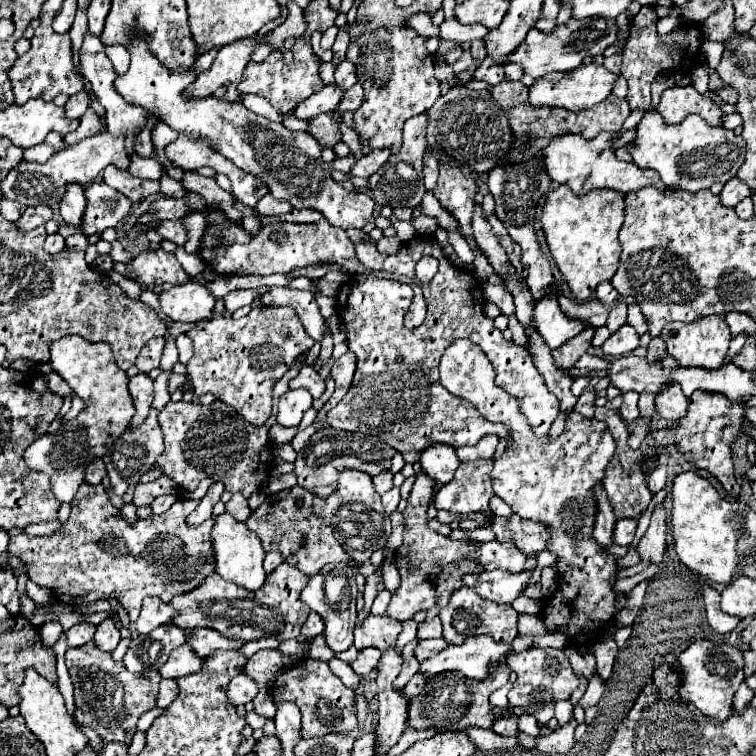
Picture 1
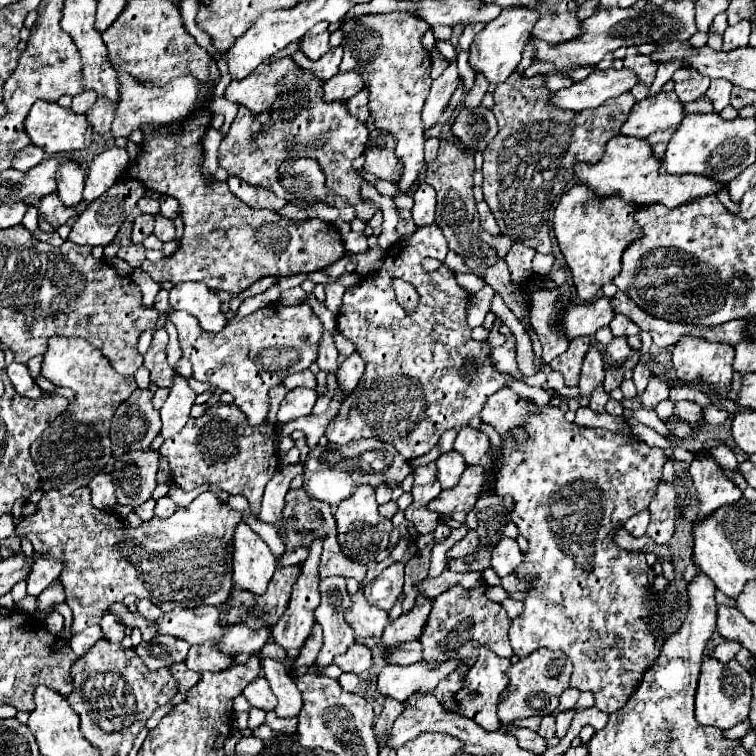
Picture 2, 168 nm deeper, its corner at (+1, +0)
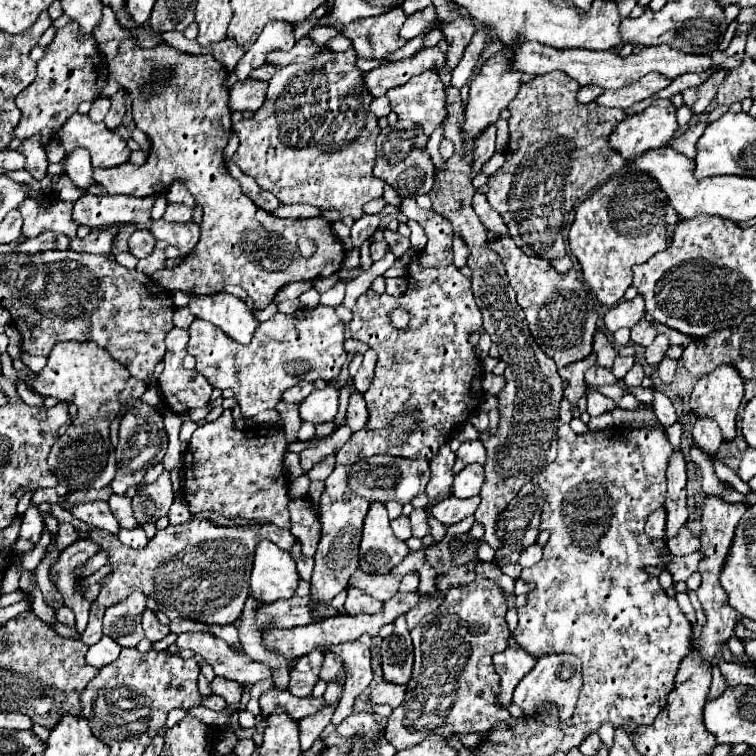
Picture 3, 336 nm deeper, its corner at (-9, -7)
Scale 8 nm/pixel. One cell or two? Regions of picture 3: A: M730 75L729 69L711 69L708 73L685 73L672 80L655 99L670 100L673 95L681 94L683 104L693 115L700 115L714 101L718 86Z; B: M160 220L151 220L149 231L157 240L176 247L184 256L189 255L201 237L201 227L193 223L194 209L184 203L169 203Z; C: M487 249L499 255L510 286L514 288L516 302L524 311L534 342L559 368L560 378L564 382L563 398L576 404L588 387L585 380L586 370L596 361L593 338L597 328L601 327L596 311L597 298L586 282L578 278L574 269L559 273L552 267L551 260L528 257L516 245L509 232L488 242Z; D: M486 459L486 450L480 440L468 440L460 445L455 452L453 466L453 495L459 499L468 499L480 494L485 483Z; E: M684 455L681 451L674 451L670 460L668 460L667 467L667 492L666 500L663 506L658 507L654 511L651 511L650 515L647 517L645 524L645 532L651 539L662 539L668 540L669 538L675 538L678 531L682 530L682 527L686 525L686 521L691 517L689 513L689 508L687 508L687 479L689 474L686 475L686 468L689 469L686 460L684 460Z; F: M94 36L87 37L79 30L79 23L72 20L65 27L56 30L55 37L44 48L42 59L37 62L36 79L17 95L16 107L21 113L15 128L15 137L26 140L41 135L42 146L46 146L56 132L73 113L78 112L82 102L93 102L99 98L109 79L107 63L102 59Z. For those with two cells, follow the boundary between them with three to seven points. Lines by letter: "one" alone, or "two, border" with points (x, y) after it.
A: two, border (715, 69), (702, 84), (690, 86), (680, 93)
B: two, border (163, 218), (170, 221), (191, 222)
C: two, border (593, 352), (580, 360), (559, 368)
D: two, border (483, 466), (479, 463), (472, 463), (455, 474)
E: two, border (664, 506), (666, 511), (665, 537)
F: one

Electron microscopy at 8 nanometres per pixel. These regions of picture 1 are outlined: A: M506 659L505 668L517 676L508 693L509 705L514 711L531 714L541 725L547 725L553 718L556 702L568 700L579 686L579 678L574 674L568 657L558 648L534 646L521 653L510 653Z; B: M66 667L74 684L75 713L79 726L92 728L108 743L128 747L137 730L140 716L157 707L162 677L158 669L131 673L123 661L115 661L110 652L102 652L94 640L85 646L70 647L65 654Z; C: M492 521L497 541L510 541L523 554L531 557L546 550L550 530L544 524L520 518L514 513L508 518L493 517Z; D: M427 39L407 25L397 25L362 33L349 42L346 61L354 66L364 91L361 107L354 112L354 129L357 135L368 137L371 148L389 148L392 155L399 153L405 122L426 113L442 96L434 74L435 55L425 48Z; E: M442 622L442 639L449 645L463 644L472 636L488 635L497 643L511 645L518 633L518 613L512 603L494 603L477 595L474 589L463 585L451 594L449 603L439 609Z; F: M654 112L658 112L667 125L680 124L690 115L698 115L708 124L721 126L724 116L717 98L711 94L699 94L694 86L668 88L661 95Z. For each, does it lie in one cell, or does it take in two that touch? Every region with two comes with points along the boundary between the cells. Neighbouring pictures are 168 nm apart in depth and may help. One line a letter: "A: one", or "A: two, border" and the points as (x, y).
A: one
B: one
C: one
D: one
E: one
F: one

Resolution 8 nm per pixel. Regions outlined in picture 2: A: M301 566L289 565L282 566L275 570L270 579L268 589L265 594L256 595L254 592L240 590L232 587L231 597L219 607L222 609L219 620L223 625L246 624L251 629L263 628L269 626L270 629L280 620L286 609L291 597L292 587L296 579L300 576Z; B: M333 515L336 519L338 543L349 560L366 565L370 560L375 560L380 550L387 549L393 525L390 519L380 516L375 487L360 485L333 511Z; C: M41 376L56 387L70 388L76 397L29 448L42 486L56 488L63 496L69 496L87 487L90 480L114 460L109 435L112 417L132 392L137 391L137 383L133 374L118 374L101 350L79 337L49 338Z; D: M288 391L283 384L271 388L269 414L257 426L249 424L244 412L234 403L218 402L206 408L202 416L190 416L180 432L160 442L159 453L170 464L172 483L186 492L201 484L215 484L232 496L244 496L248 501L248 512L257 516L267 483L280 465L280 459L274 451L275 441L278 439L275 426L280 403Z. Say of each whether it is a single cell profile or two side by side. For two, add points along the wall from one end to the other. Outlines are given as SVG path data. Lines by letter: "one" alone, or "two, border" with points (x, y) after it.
A: one
B: one
C: one
D: one

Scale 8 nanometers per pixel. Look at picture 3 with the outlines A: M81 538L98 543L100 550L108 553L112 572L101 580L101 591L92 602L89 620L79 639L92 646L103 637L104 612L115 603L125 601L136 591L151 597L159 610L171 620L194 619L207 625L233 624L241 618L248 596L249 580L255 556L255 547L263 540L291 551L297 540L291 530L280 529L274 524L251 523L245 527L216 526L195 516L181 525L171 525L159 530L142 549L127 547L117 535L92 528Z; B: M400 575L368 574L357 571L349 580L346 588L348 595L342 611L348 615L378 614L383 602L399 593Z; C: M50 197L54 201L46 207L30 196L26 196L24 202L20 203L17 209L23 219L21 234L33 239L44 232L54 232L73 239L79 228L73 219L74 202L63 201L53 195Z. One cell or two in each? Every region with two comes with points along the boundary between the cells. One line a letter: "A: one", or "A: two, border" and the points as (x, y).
A: one
B: two, border (349, 586), (356, 586), (382, 602)
C: one

